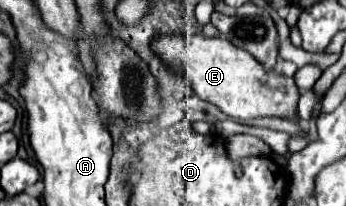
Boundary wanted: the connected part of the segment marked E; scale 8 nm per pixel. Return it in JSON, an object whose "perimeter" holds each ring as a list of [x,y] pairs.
{"perimeter":[[[162,37],[154,43],[154,51],[162,51],[166,63],[188,75],[196,95],[208,103],[220,107],[228,117],[248,121],[256,117],[282,117],[298,123],[298,87],[292,77],[276,71],[266,71],[248,51],[232,45],[222,37]]]}

